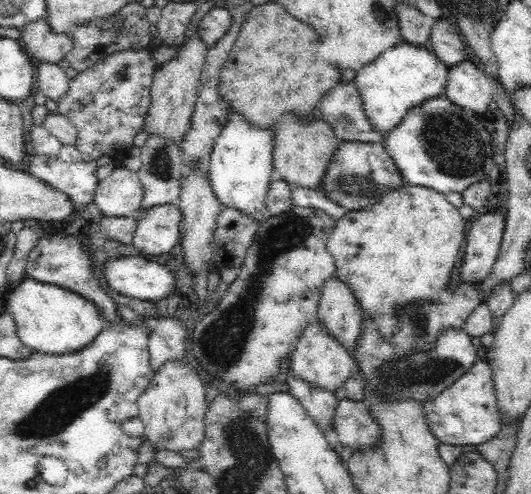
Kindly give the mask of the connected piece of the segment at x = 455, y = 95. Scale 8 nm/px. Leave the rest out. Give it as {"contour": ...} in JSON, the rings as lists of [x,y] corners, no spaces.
{"contour":[[[465,60],[449,68],[443,94],[455,106],[481,114],[493,101],[493,85],[482,68]]]}

